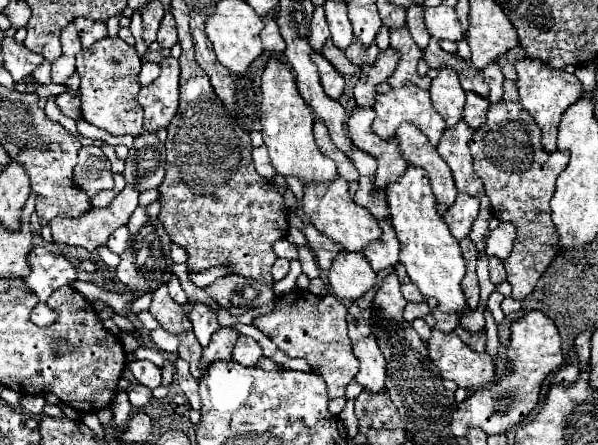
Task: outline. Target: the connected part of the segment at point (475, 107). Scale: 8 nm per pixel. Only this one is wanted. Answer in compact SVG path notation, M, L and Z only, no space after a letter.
M474 92L466 94L466 106L464 106L464 114L462 120L466 120L466 124L470 124L470 128L480 128L486 120L486 112L488 112L490 102Z

